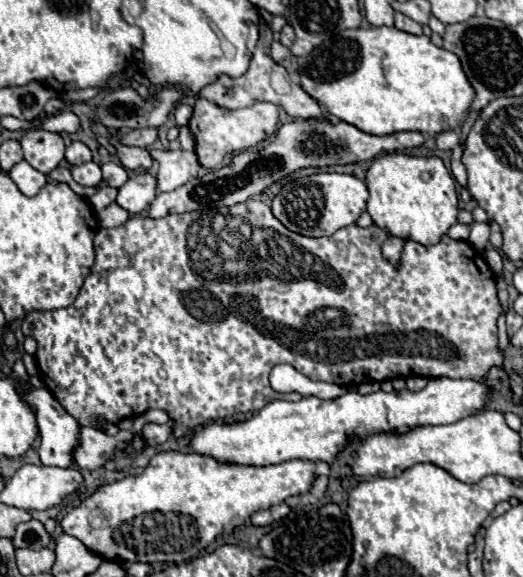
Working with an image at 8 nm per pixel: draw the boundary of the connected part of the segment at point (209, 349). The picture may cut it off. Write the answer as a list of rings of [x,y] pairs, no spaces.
[[[256,199],[242,203],[242,213],[232,215],[228,207],[210,211],[192,211],[184,215],[166,215],[162,219],[152,219],[148,215],[134,215],[124,225],[114,229],[100,229],[94,237],[96,263],[86,277],[80,295],[70,307],[54,311],[32,311],[22,323],[24,335],[30,335],[38,343],[36,361],[40,367],[40,377],[48,391],[60,401],[60,405],[82,425],[104,429],[106,423],[118,423],[126,417],[138,417],[148,409],[162,409],[174,423],[172,435],[176,439],[190,435],[190,431],[208,425],[210,421],[220,421],[238,413],[254,413],[276,399],[292,401],[290,393],[276,393],[270,387],[268,375],[274,365],[288,363],[312,381],[332,381],[336,385],[360,385],[368,381],[386,381],[396,377],[450,377],[450,379],[472,379],[478,383],[488,383],[486,375],[492,367],[502,367],[504,351],[498,347],[498,327],[496,321],[502,315],[502,305],[496,293],[496,279],[486,259],[466,241],[454,241],[448,235],[440,239],[438,245],[420,245],[408,241],[400,267],[394,267],[382,257],[382,243],[388,239],[388,231],[378,225],[362,229],[358,225],[348,225],[336,231],[332,237],[304,237],[286,229],[274,215],[272,209]]]

